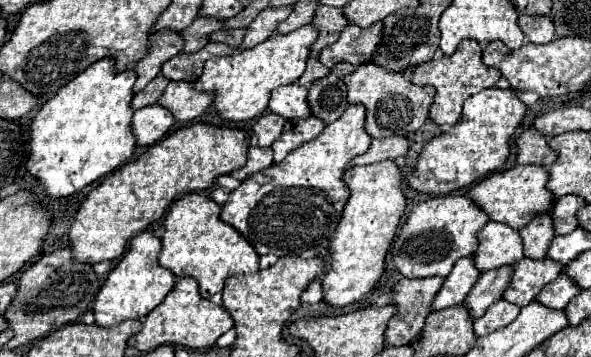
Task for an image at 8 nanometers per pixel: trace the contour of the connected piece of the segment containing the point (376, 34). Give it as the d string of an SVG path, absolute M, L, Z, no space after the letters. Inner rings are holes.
M350 23L340 33L340 39L336 43L322 49L320 61L326 67L334 67L340 61L346 61L346 63L352 63L352 65L370 63L374 59L374 53L380 47L382 33L384 33L382 23L374 23L366 29Z

